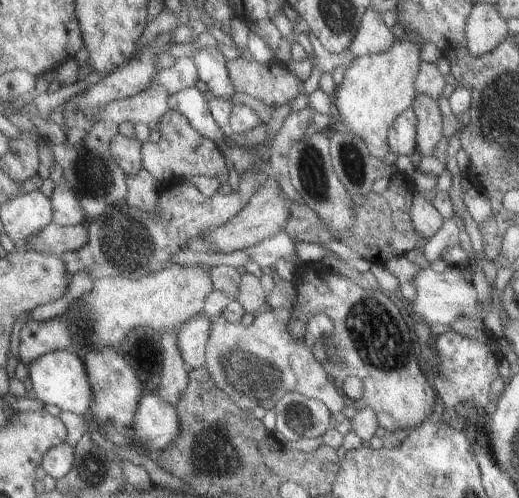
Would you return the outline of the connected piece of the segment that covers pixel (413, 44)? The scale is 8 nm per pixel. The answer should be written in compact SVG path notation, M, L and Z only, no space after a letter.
M395 38L393 44L380 53L355 57L332 95L333 126L360 137L379 160L383 161L389 151L389 127L400 113L411 107L417 96L415 81L422 63L421 44L412 38Z

